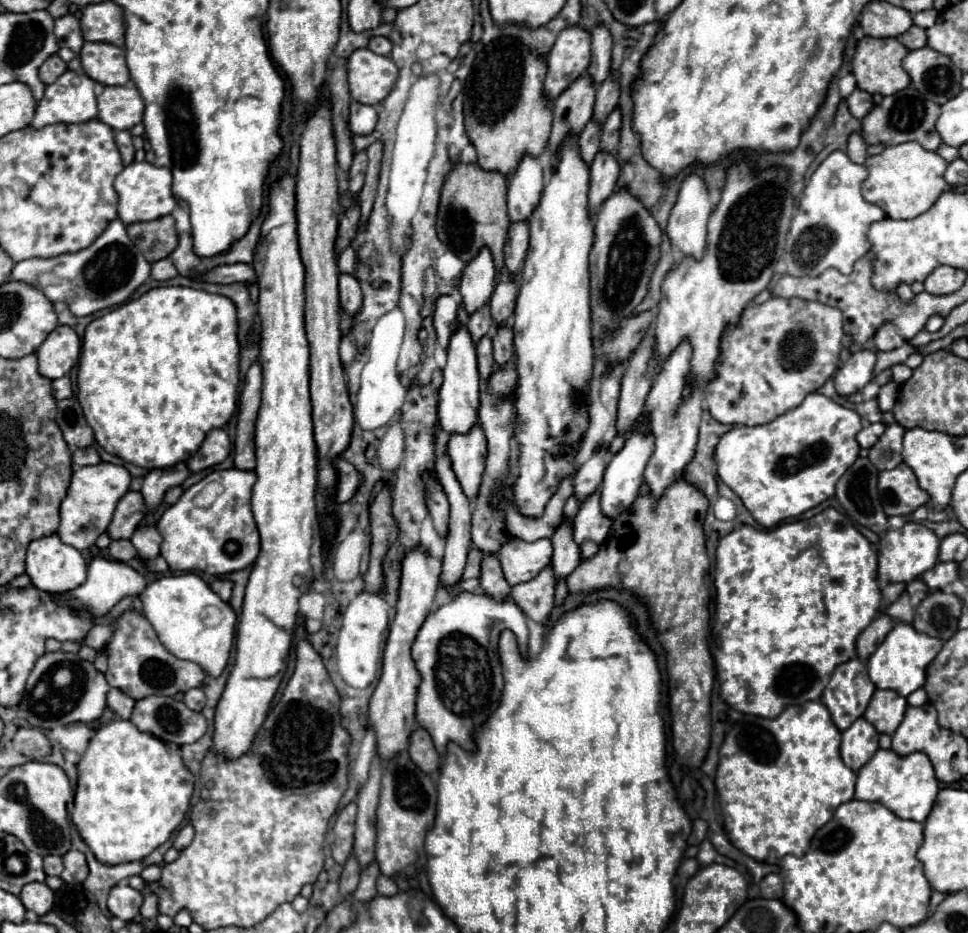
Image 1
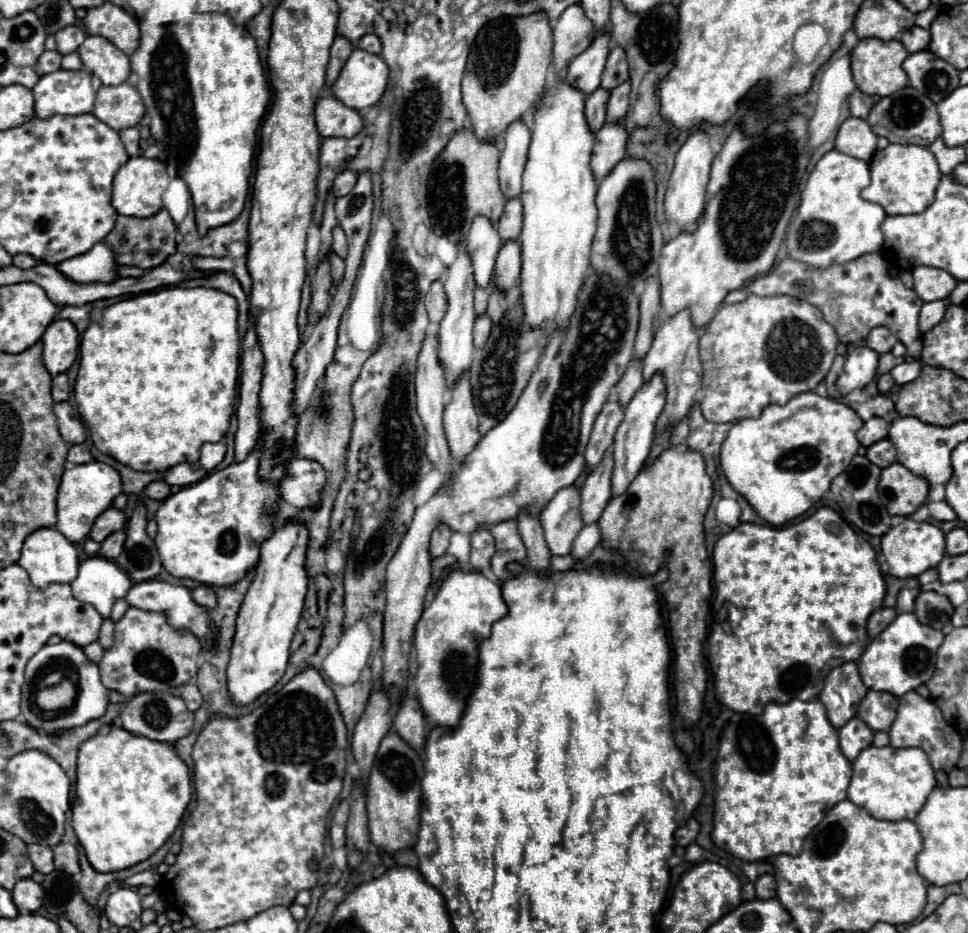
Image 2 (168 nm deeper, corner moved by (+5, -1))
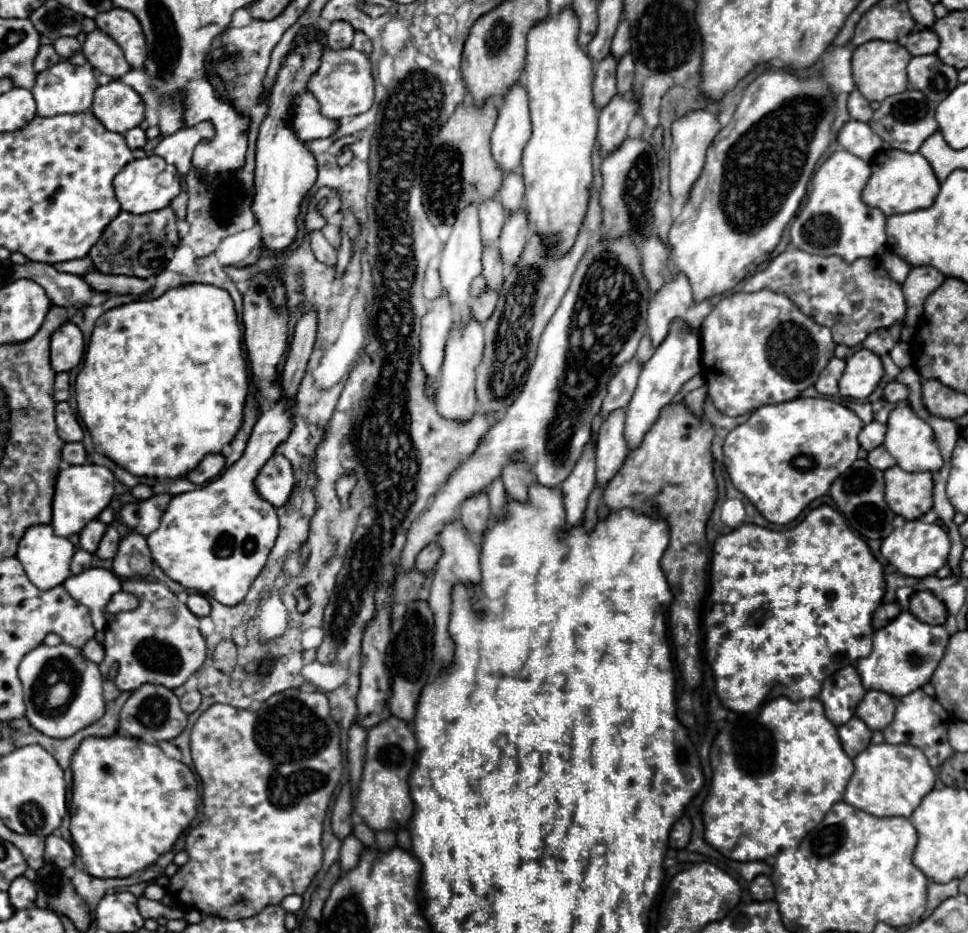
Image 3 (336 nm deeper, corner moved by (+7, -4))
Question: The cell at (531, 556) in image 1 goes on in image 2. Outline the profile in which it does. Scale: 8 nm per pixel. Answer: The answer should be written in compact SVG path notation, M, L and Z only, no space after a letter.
M502 520L498 524L490 526L490 532L496 540L496 554L492 556L492 572L502 582L510 578L510 572L506 570L508 562L524 562L526 548L522 546L522 538L518 538L518 528L514 520Z

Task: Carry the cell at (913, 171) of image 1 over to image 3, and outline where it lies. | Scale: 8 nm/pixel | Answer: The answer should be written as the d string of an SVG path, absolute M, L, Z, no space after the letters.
M900 149L880 151L872 159L872 177L862 191L862 201L870 207L882 209L886 215L910 213L918 209L926 209L934 203L940 191L940 183L932 173L932 167L920 153L904 153Z

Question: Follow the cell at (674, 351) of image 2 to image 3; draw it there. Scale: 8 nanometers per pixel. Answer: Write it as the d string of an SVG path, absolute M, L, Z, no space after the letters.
M684 275L668 279L666 285L654 295L648 307L648 333L652 345L658 347L674 321L684 321L692 333L698 333L704 317L712 311L712 303L694 303L690 283Z

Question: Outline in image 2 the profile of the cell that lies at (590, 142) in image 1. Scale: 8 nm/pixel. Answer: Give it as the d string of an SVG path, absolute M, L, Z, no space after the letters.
M598 86L588 98L586 98L586 120L592 128L592 132L598 132L606 120L606 102L610 98L610 90Z

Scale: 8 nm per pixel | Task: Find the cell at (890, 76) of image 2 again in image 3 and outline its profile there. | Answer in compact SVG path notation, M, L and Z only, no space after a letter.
M868 41L854 49L852 55L852 75L856 89L868 99L868 101L884 101L890 95L902 93L908 85L906 79L906 65L912 59L912 55L898 43L890 41Z

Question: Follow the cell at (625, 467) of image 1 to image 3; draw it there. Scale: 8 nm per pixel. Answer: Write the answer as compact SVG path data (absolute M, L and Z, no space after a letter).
M676 321L670 327L668 337L664 343L654 351L650 361L642 367L640 377L638 377L638 387L632 395L632 401L626 407L626 425L624 425L624 439L628 443L628 449L636 449L640 441L644 441L644 433L652 429L656 423L656 417L660 417L660 409L672 401L672 397L680 391L680 387L698 375L702 371L700 363L700 337L694 335L684 323Z

